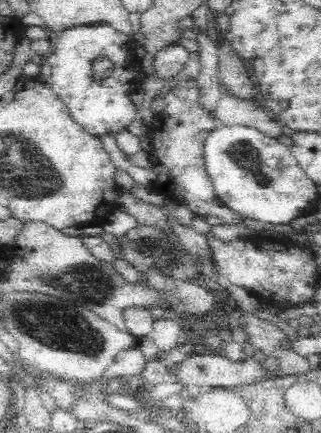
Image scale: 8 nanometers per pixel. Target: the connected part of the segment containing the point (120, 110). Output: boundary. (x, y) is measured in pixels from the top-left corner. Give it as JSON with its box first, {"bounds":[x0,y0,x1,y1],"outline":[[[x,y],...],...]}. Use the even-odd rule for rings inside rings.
{"bounds":[38,23,142,138],"outline":[[[104,23],[95,27],[71,28],[57,38],[55,47],[41,64],[38,79],[65,103],[71,119],[97,138],[123,132],[136,120],[138,108],[133,104],[131,93],[142,83],[142,65],[137,59],[129,59],[128,42],[131,37]],[[99,57],[107,58],[115,66],[107,78],[94,75],[93,62]]]}

